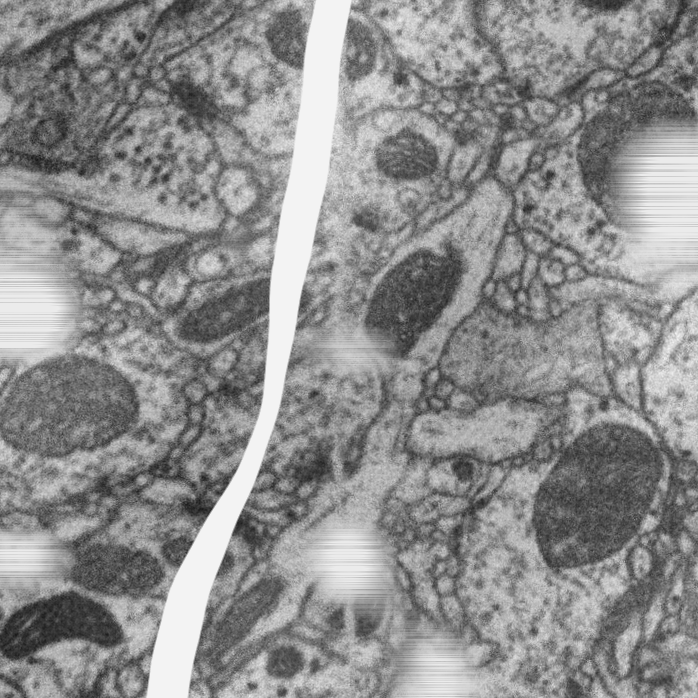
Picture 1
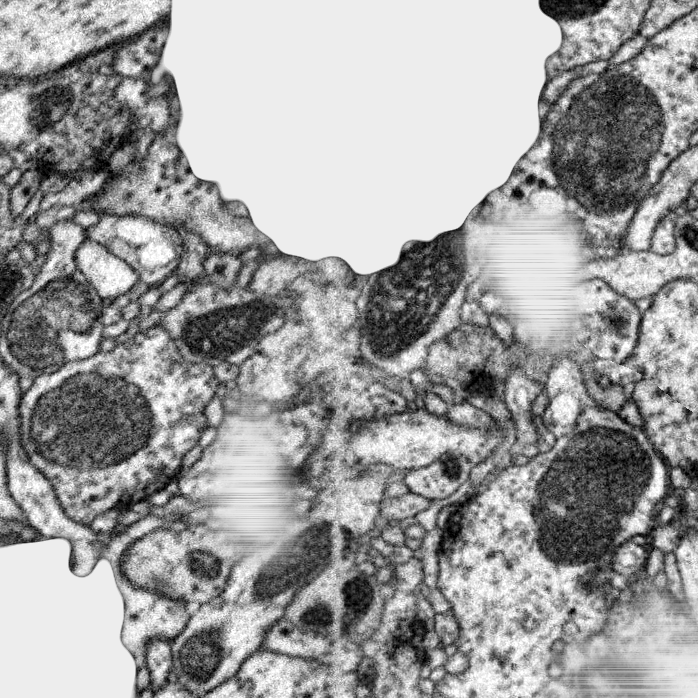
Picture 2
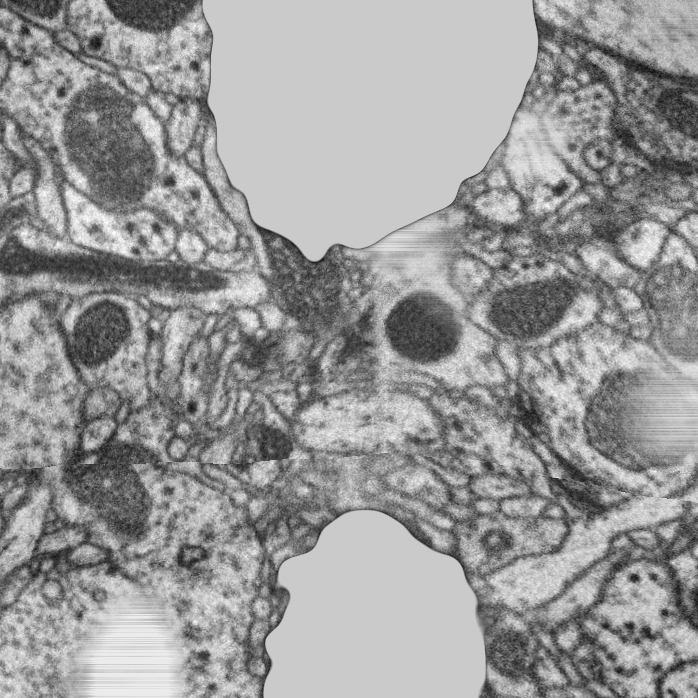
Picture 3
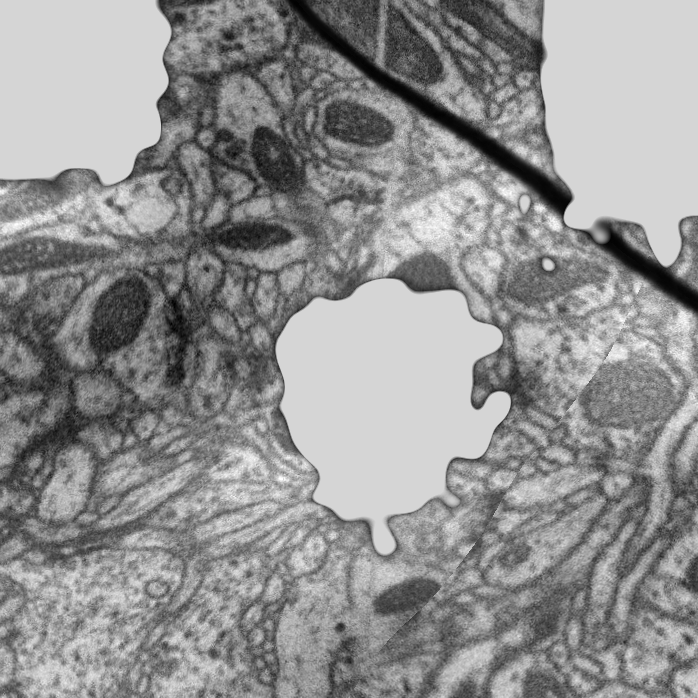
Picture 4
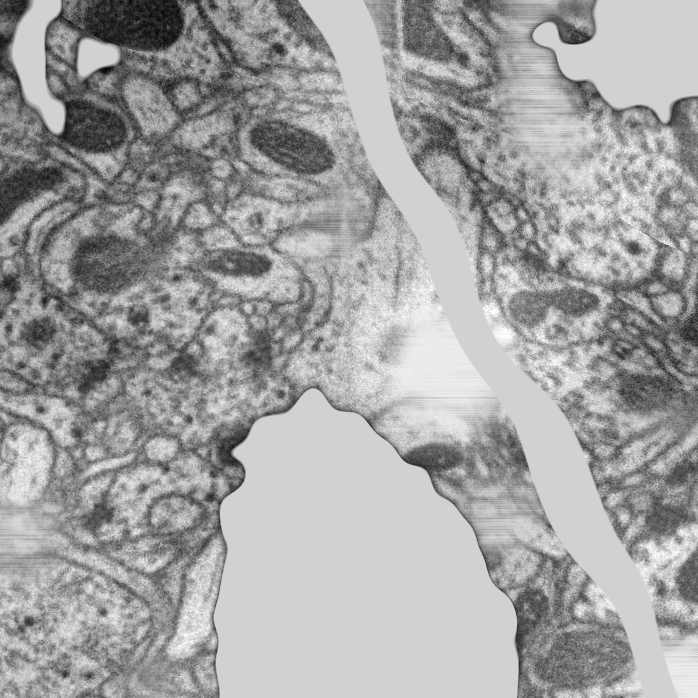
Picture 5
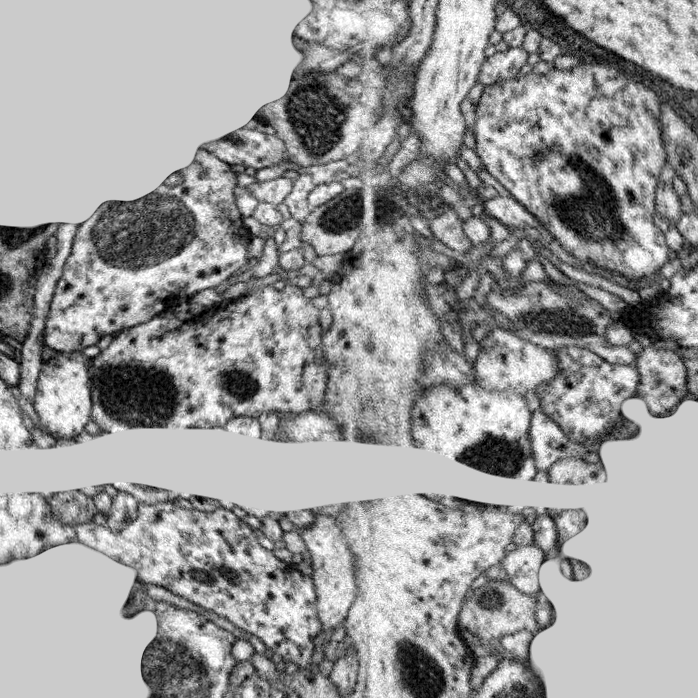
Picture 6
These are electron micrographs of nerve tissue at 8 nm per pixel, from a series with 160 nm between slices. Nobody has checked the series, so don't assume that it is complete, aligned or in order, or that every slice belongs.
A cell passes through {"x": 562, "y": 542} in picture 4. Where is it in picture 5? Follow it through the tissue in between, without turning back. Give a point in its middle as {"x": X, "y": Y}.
{"x": 497, "y": 568}

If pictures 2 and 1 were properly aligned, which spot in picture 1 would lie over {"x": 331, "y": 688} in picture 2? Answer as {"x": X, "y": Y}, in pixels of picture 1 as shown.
{"x": 345, "y": 686}

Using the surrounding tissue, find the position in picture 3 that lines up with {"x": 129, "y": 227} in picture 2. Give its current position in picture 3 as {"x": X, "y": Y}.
{"x": 601, "y": 209}

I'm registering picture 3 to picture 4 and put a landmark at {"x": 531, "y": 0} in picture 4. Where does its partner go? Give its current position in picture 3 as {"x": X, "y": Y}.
{"x": 567, "y": 4}

